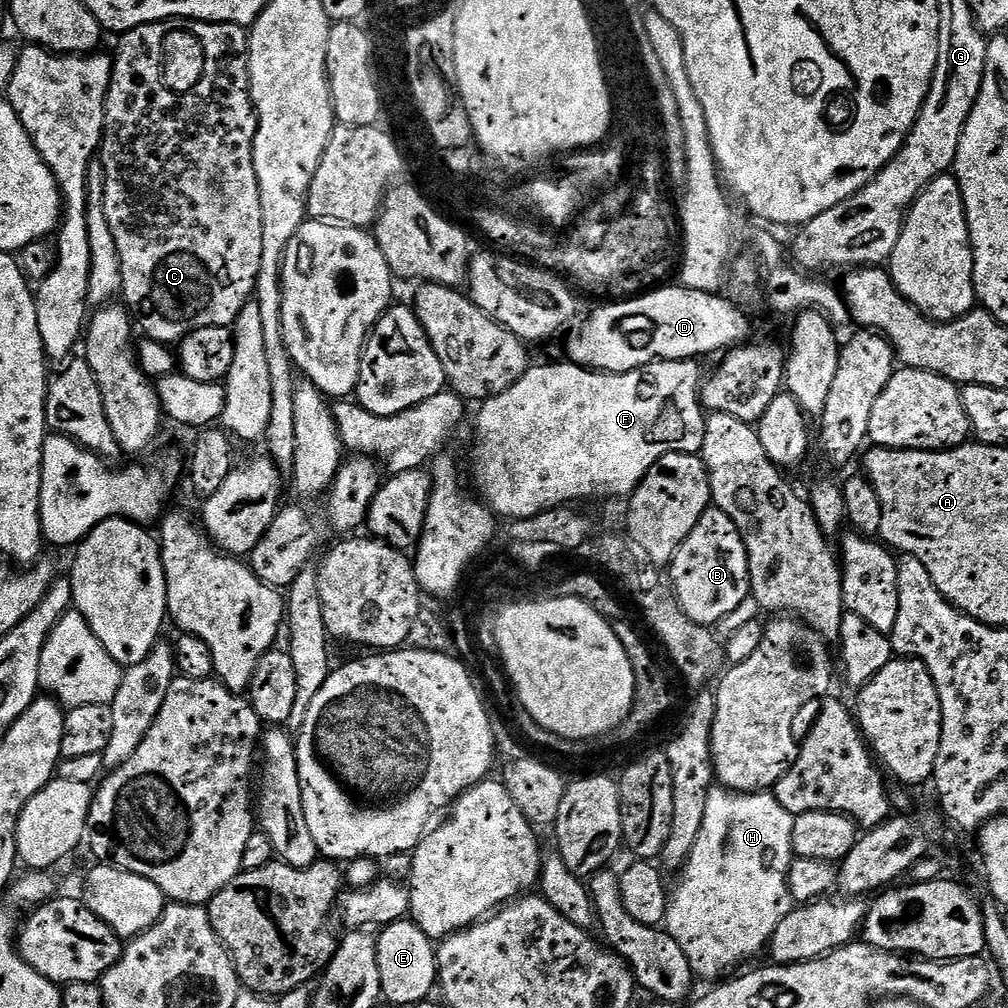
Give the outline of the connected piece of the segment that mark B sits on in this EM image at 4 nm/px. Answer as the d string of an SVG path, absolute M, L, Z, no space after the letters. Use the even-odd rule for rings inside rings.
M715 506L703 512L694 530L675 552L668 571L680 608L695 624L704 627L716 625L751 593L744 539L729 515Z

